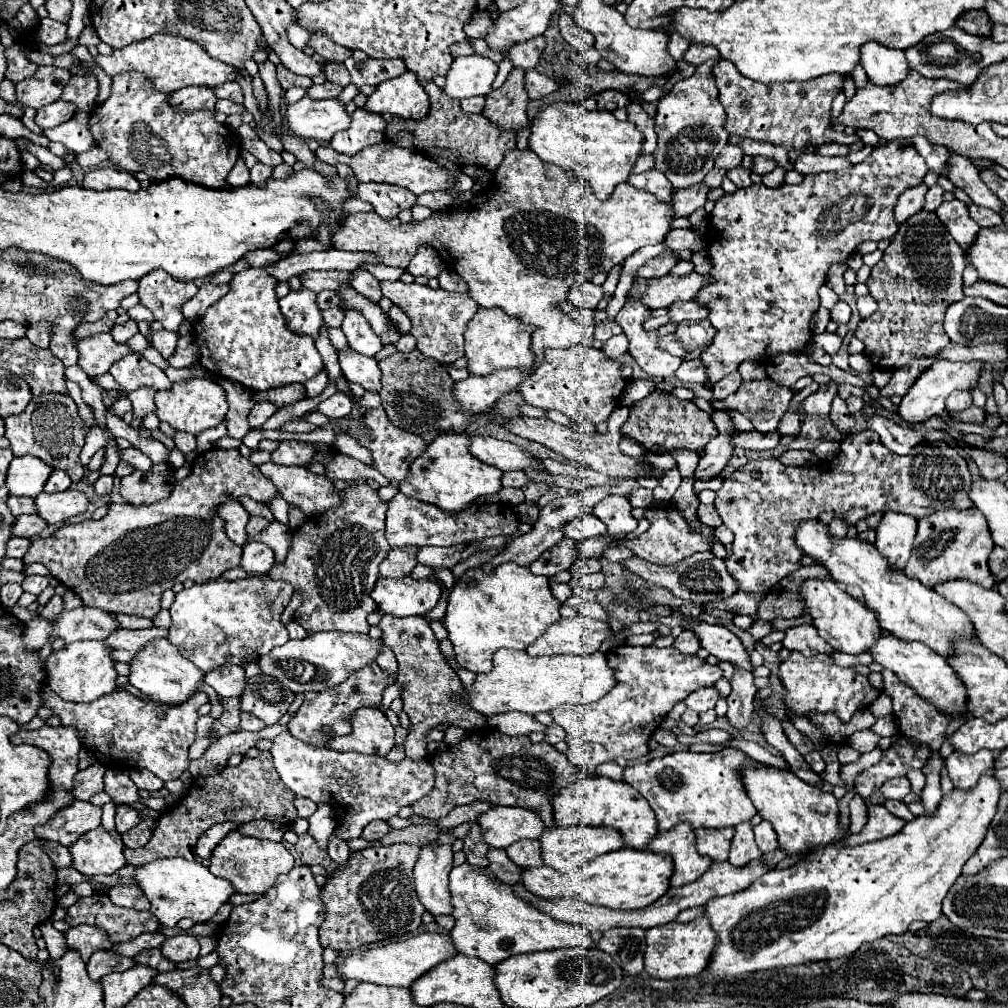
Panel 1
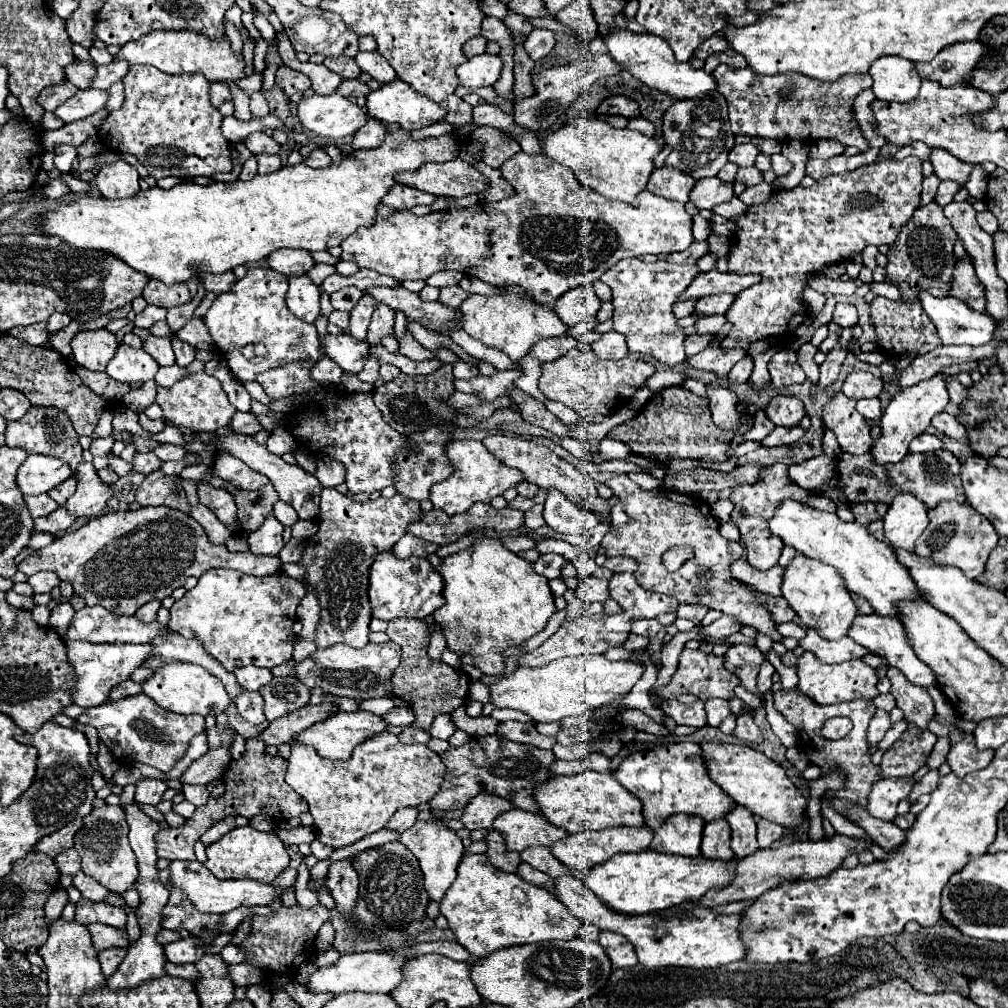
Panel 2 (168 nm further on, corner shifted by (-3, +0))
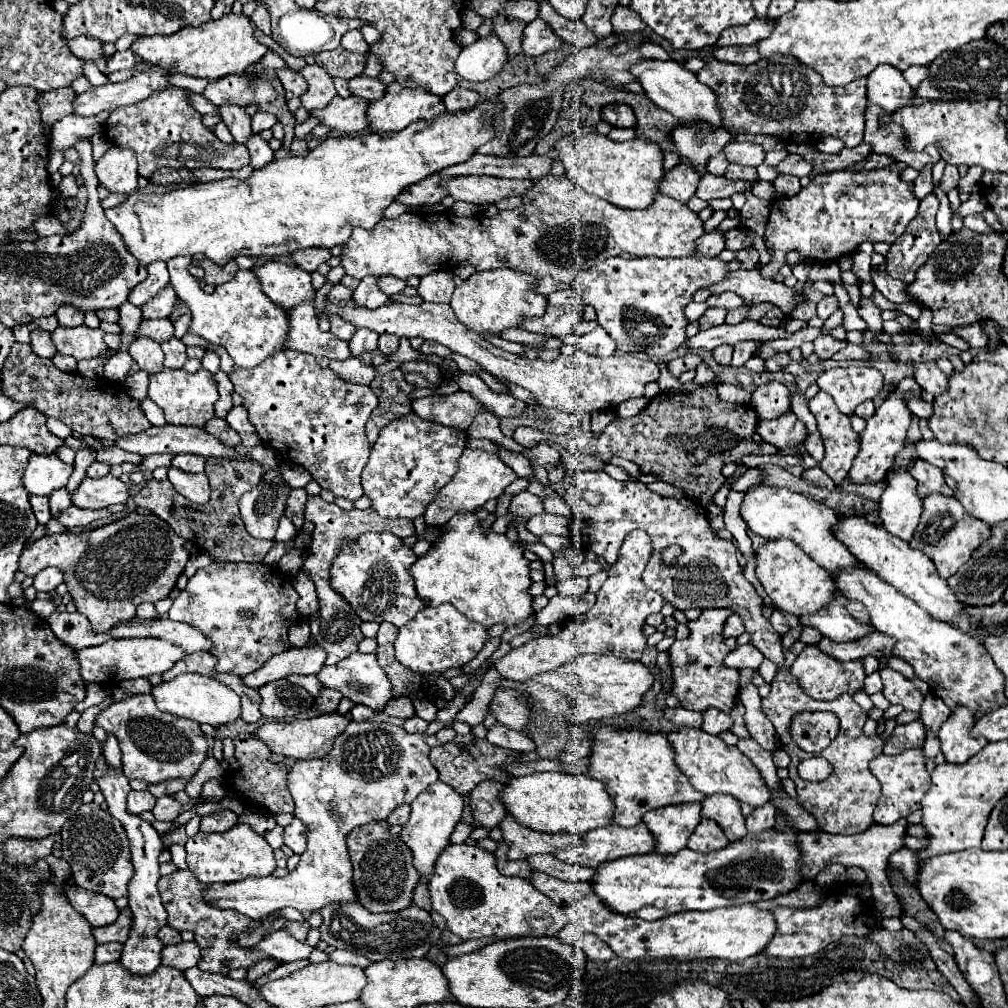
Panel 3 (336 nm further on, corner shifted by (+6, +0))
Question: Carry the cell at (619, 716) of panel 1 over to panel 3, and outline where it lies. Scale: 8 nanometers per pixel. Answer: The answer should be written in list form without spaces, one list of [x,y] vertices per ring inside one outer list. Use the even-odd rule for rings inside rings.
[[[706,608],[696,620],[688,622],[688,638],[676,640],[676,646],[670,646],[670,666],[672,674],[676,678],[674,684],[674,696],[682,702],[686,710],[704,712],[708,708],[716,708],[720,712],[730,712],[738,698],[738,670],[728,668],[724,664],[724,658],[728,656],[728,646],[724,644],[722,628],[726,618],[732,614],[730,608]]]

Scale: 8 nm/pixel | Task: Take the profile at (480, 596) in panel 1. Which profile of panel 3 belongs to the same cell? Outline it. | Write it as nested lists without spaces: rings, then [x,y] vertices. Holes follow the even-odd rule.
[[[460,512],[448,520],[448,524],[440,532],[438,540],[432,542],[430,550],[410,566],[410,574],[416,582],[418,596],[428,606],[450,602],[466,618],[480,622],[486,628],[490,628],[498,622],[504,626],[514,626],[514,624],[526,620],[530,614],[534,614],[532,596],[528,594],[528,588],[532,584],[530,576],[528,576],[530,574],[528,564],[530,562],[524,558],[524,548],[518,542],[508,540],[506,534],[496,534],[492,528],[482,528],[482,524],[474,512]]]

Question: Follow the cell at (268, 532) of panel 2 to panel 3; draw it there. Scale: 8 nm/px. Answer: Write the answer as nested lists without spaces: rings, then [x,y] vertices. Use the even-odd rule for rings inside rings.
[[[270,468],[264,472],[260,484],[242,494],[238,506],[242,522],[250,536],[262,540],[274,540],[278,518],[284,514],[290,486],[282,476],[282,468]]]

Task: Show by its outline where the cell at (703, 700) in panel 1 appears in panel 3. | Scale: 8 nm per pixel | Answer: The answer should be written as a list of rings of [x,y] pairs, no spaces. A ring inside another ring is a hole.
[[[706,710],[704,712],[704,724],[702,724],[702,730],[708,732],[708,734],[722,734],[722,732],[728,732],[732,728],[732,718],[730,714],[724,714],[720,710]]]

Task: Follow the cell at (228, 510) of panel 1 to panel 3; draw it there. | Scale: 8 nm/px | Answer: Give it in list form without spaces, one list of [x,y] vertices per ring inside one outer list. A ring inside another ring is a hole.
[[[170,466],[168,480],[184,498],[196,504],[206,504],[210,500],[210,484],[208,484],[206,474],[190,474],[190,472]]]

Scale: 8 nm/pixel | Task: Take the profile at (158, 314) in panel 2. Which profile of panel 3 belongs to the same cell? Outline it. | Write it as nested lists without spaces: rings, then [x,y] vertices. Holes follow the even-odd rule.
[[[170,284],[164,286],[148,304],[142,306],[142,316],[144,318],[168,318],[174,308],[176,298],[178,296],[176,296],[174,288]]]

